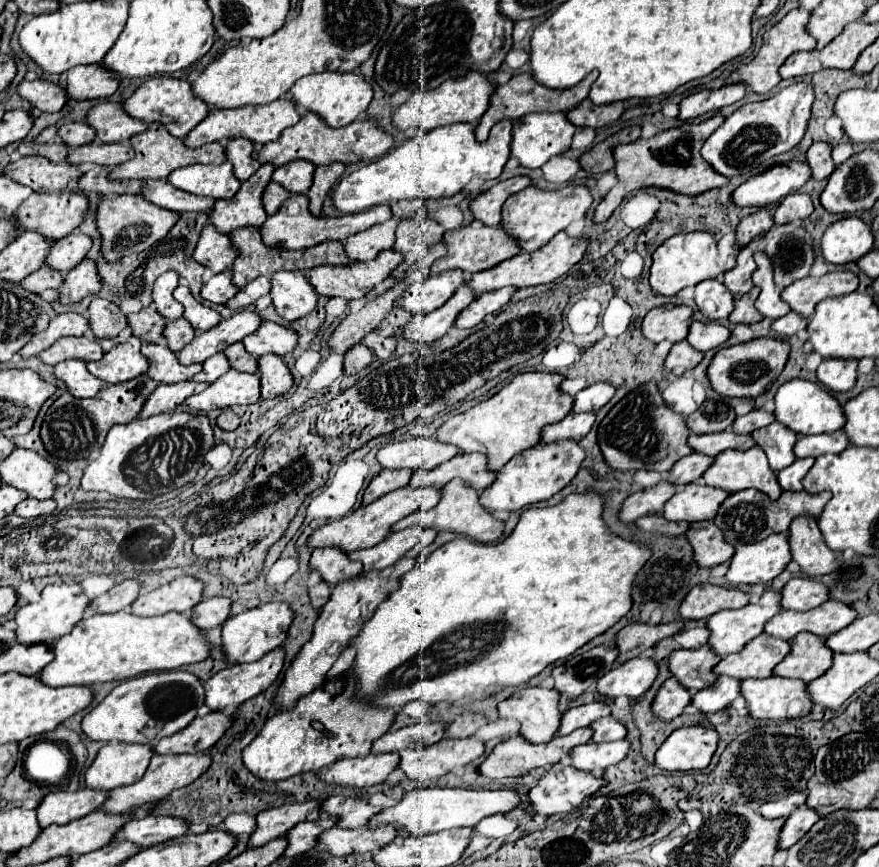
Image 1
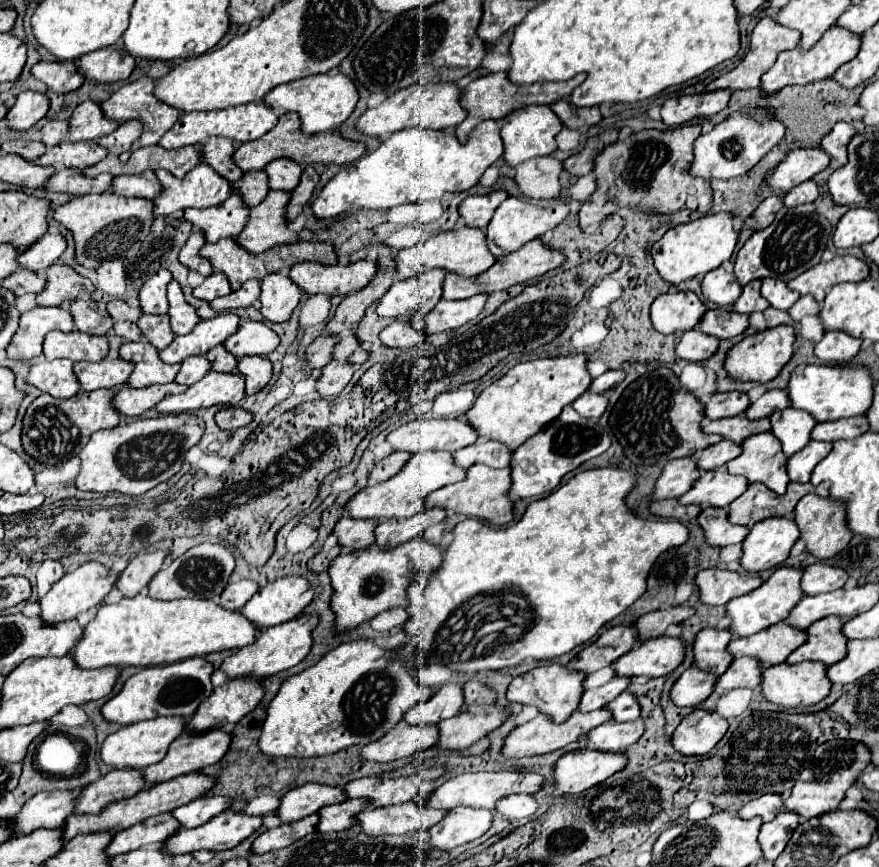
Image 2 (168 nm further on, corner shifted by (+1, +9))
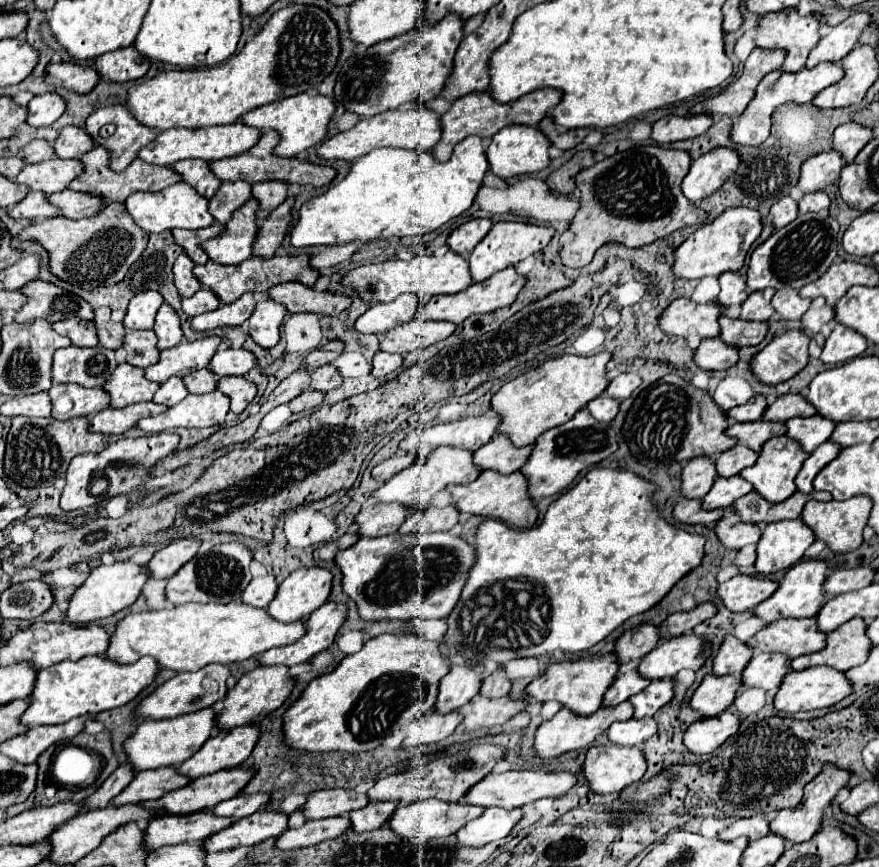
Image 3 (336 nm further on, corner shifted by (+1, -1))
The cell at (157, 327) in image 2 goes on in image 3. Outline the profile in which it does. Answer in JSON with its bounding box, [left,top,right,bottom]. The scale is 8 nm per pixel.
[122,331,160,369]

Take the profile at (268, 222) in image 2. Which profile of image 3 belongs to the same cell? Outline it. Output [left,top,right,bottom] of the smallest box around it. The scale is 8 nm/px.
[202,199,258,265]

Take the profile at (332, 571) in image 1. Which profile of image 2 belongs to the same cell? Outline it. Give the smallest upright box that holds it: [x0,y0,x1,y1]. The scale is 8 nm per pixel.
[332,517,378,551]

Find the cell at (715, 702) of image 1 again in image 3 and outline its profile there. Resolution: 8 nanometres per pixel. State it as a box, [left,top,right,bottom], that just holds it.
[742,653,790,691]

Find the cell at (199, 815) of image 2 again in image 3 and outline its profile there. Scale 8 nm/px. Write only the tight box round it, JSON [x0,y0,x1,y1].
[212,795,270,819]

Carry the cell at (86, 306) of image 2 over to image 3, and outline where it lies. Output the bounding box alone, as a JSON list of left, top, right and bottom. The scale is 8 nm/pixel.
[52,319,98,347]

